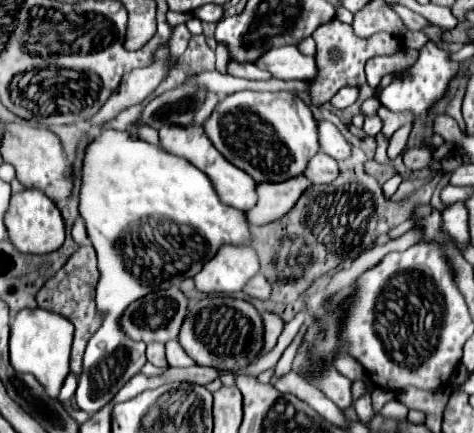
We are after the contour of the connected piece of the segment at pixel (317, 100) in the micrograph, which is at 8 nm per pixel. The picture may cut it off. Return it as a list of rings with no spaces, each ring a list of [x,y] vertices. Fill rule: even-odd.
[[[331,20],[329,24],[325,26],[319,26],[315,32],[313,32],[313,40],[317,44],[317,54],[315,54],[315,60],[317,60],[317,72],[319,76],[309,80],[309,96],[311,96],[311,104],[313,106],[321,106],[325,102],[331,100],[331,96],[335,92],[339,92],[343,86],[359,86],[363,84],[363,68],[365,68],[365,62],[373,56],[391,56],[391,54],[397,54],[399,50],[403,50],[403,40],[399,36],[389,36],[387,32],[377,32],[369,38],[357,38],[351,30],[349,24],[343,24],[339,20]],[[329,48],[339,48],[343,52],[343,60],[337,62],[337,64],[331,64],[331,68],[323,68],[323,58],[327,56]]]

